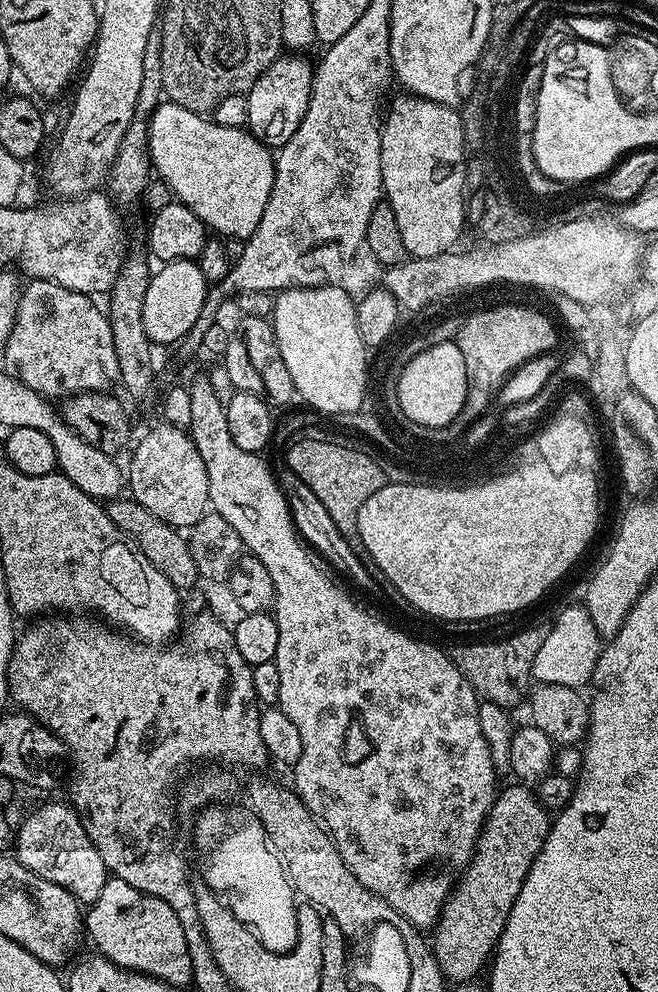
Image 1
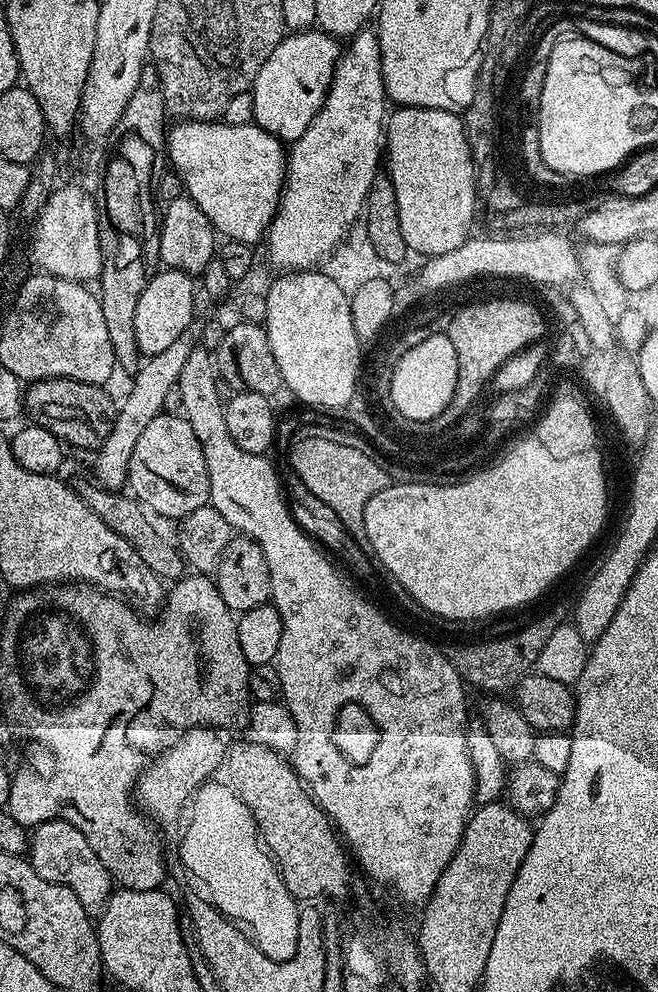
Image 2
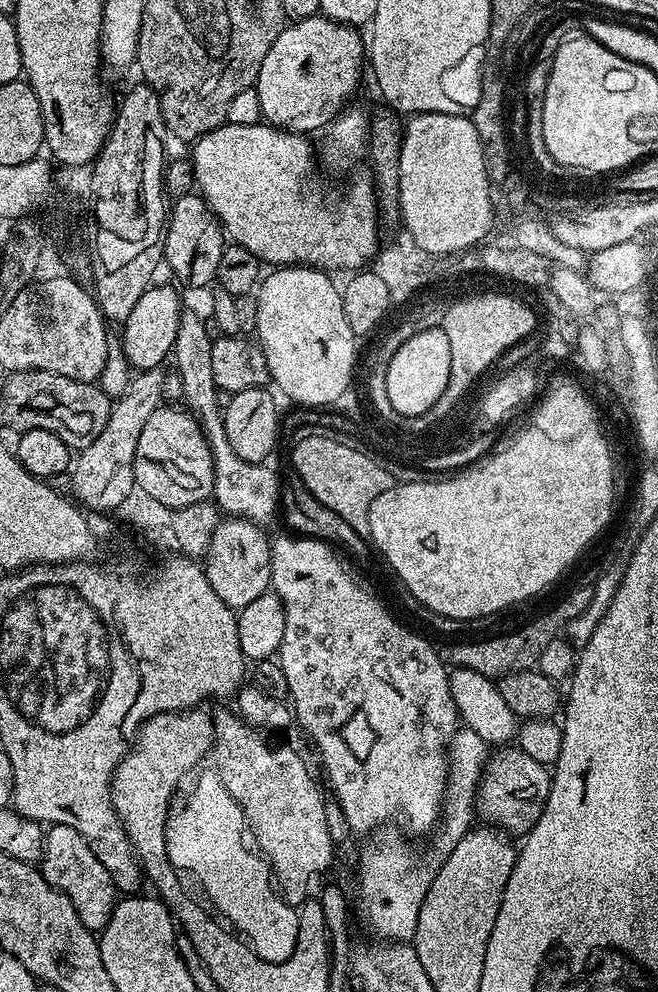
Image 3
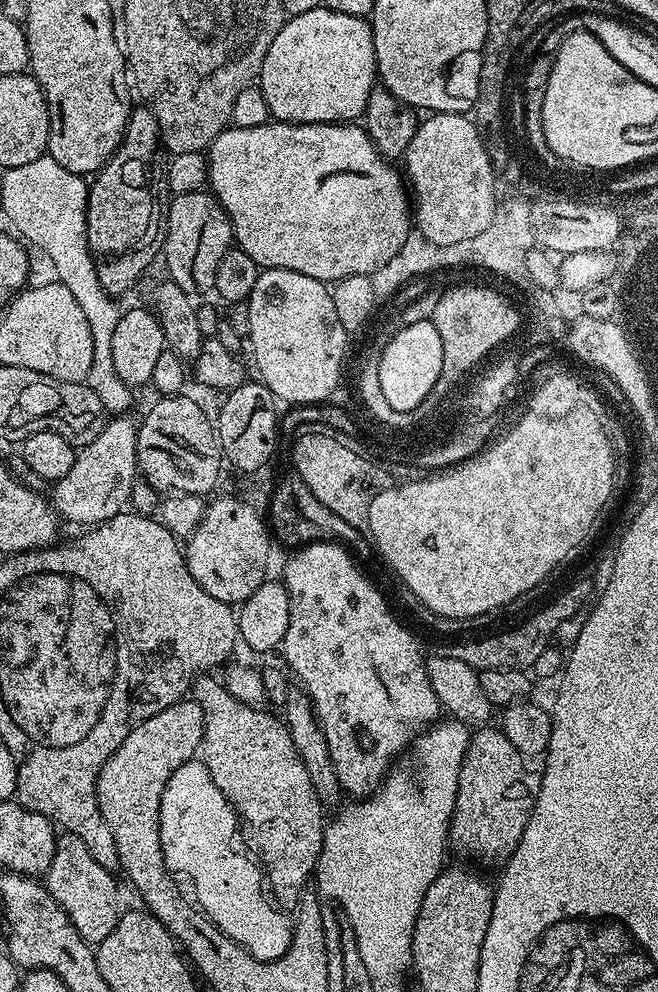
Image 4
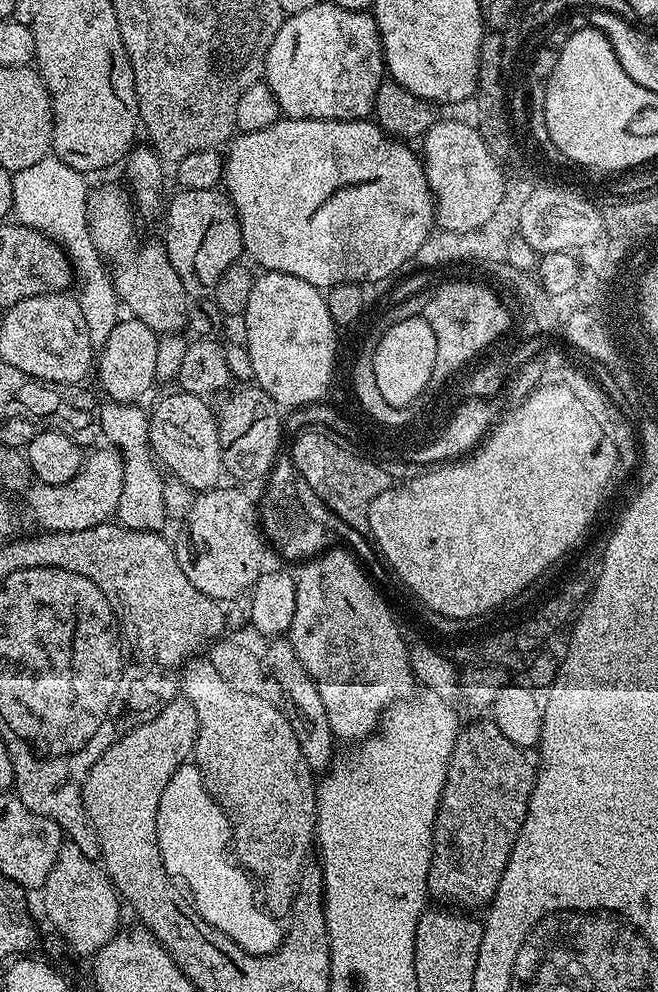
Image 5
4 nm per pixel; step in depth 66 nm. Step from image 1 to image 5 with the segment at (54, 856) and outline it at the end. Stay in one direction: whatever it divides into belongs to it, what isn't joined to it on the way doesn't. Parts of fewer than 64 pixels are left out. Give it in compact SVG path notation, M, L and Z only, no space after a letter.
M70 842L60 845L58 858L50 870L50 878L46 878L42 895L53 926L80 956L95 957L96 952L102 950L102 946L106 946L106 942L110 942L122 927L122 900L112 885L112 879L97 861L86 858L86 854Z

